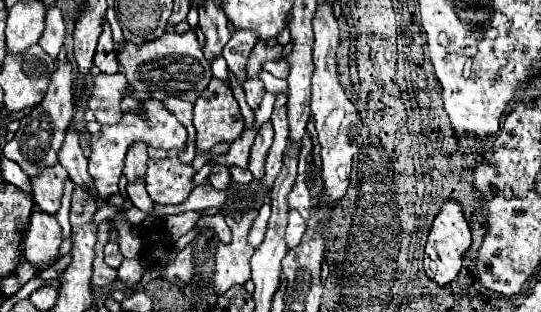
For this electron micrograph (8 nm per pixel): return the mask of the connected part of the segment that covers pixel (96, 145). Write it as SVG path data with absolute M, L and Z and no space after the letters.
M143 100L143 108L145 114L137 116L131 112L125 112L123 120L115 126L103 126L99 136L91 136L91 156L89 156L89 174L93 178L95 190L97 194L107 200L109 196L117 194L119 188L119 178L123 172L123 160L127 154L127 148L141 140L149 146L155 148L163 148L163 150L171 150L171 148L181 148L187 142L187 132L185 128L179 124L179 120L159 102L159 100Z

